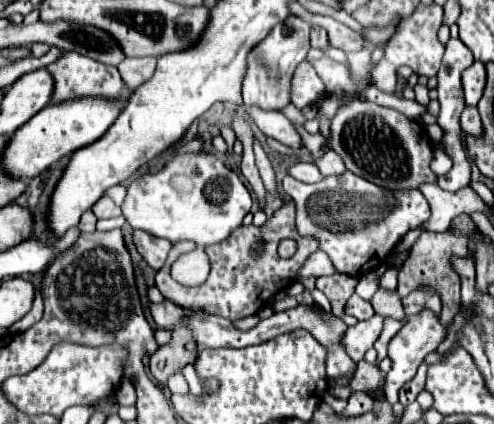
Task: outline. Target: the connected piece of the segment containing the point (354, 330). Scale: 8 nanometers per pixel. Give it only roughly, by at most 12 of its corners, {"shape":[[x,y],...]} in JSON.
{"shape":[[385,317],[348,327],[343,347],[355,363],[381,335]]}

